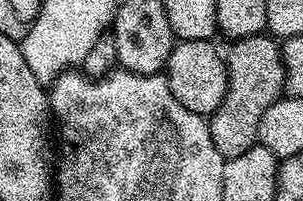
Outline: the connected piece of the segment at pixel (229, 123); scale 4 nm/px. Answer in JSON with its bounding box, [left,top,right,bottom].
[207,33,285,160]

